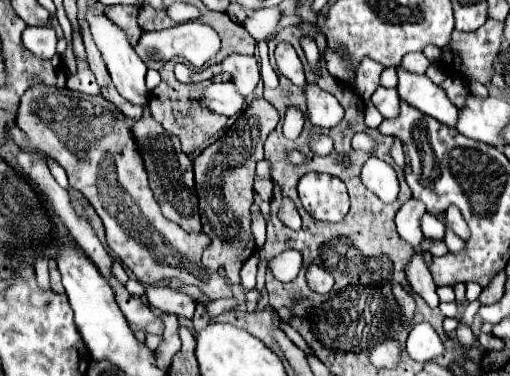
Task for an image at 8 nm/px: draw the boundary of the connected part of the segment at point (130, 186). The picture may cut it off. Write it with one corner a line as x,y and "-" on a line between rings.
34,85
20,99
16,123
32,139
36,151
44,151
66,169
70,187
78,189
100,215
108,247
140,283
162,285
164,279
178,277
200,287
208,299
232,297
228,281
200,263
204,249
210,245
208,235
186,233
160,213
148,187
144,159
130,131
132,125
114,103
102,95
90,97
70,89

